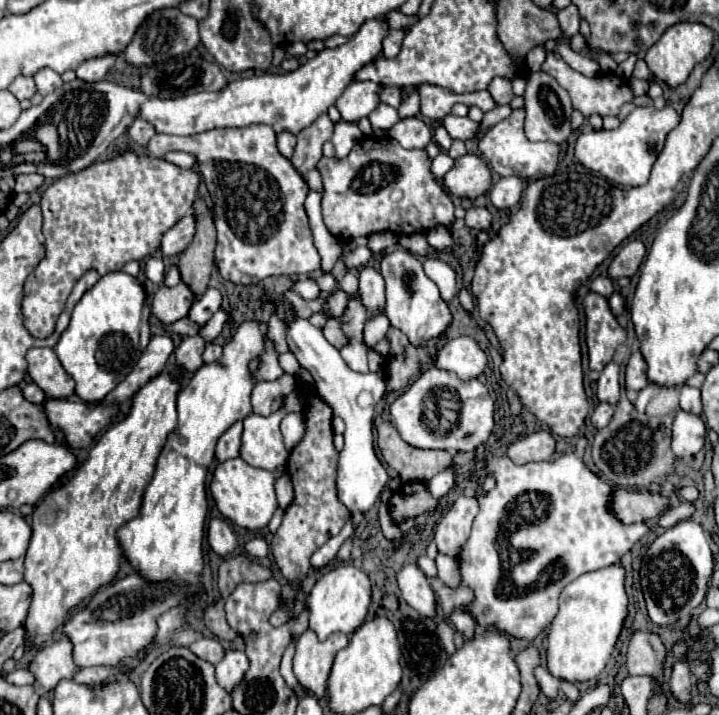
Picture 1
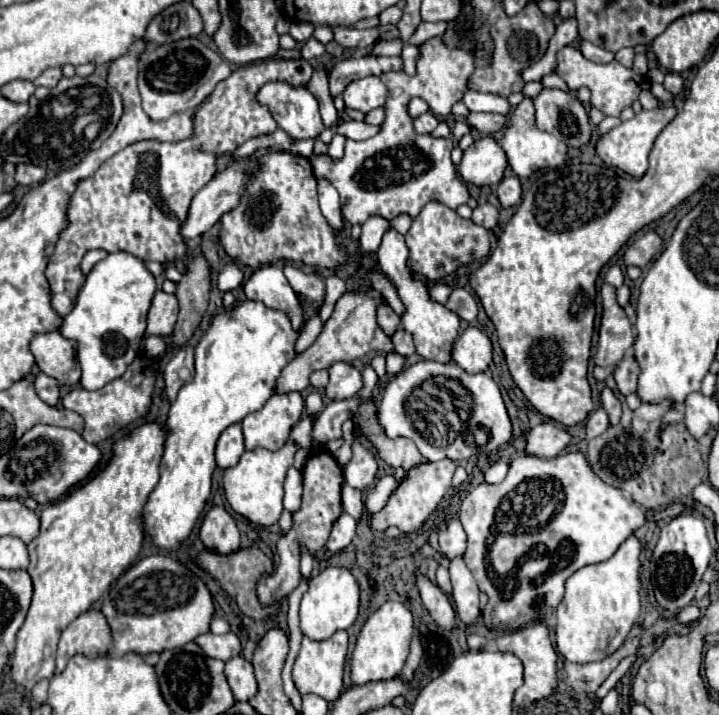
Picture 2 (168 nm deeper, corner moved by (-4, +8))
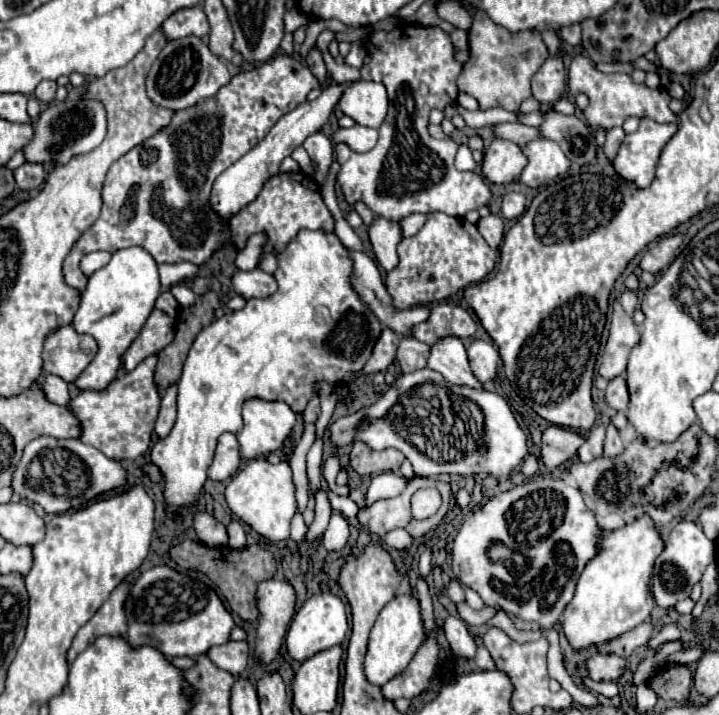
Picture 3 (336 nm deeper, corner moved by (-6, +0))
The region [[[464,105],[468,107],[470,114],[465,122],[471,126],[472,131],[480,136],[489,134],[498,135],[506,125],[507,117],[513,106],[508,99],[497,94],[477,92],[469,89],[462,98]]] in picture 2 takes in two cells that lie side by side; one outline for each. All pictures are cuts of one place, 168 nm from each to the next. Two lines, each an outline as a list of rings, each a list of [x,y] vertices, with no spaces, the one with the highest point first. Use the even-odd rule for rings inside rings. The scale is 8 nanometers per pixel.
[[[469,89],[464,93],[462,101],[464,105],[468,107],[469,112],[495,113],[508,117],[513,109],[513,106],[510,106],[508,103],[508,99],[503,96],[477,92],[472,89]]]
[[[470,112],[465,118],[465,122],[471,126],[472,131],[480,136],[488,136],[489,134],[498,135],[505,127],[507,117],[502,114],[495,113],[478,113]]]

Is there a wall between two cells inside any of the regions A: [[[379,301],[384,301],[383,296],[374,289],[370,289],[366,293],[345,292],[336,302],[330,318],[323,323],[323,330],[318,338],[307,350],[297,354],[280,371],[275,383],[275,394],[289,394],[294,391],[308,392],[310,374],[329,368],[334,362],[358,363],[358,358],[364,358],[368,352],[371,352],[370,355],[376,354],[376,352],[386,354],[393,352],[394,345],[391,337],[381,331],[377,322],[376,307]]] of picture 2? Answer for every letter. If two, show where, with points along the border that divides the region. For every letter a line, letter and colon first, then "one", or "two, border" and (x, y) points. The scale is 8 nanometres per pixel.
A: one

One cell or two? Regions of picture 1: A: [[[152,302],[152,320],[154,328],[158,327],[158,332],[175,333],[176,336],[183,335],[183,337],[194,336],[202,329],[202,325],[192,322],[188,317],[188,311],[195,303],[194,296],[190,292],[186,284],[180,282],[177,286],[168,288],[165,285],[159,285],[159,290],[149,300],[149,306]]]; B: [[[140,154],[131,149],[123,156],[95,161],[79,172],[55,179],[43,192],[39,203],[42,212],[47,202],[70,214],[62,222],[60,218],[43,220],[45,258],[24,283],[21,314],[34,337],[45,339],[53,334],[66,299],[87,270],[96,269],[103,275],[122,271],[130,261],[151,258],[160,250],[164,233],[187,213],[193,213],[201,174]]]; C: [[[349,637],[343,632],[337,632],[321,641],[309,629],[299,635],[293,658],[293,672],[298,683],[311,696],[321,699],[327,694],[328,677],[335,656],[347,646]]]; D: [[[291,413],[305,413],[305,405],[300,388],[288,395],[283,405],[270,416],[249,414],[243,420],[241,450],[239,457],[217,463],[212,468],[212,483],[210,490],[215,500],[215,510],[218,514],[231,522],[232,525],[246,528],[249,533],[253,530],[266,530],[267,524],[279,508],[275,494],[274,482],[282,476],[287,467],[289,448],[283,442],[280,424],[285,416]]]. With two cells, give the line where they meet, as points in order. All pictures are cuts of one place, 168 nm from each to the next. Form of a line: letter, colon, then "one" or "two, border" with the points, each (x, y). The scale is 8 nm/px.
A: two, border (187, 317), (184, 316), (168, 324), (157, 320), (153, 322)
B: one
C: one
D: two, border (239, 457), (251, 465), (270, 471), (282, 466), (284, 468)

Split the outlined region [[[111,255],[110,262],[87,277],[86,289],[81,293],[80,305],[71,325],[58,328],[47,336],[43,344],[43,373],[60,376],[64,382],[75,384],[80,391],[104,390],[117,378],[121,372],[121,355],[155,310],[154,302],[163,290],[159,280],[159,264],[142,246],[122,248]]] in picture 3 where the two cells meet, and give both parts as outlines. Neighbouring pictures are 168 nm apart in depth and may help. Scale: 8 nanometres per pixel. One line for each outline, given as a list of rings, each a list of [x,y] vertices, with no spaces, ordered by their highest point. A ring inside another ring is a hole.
[[[142,246],[122,248],[111,255],[110,262],[87,277],[86,289],[81,293],[78,311],[71,322],[76,332],[94,337],[98,346],[92,362],[73,382],[80,391],[104,390],[117,378],[121,372],[121,355],[155,310],[154,302],[163,290],[159,264]]]
[[[71,325],[47,336],[43,344],[43,373],[60,376],[73,383],[98,353],[96,339],[80,334]]]

